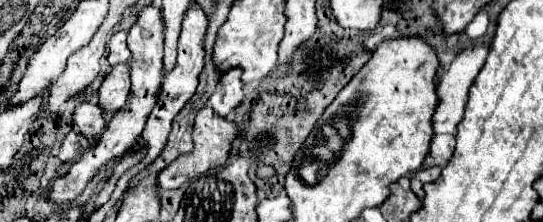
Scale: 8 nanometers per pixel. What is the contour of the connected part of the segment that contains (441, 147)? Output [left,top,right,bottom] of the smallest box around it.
[431,134,455,166]

